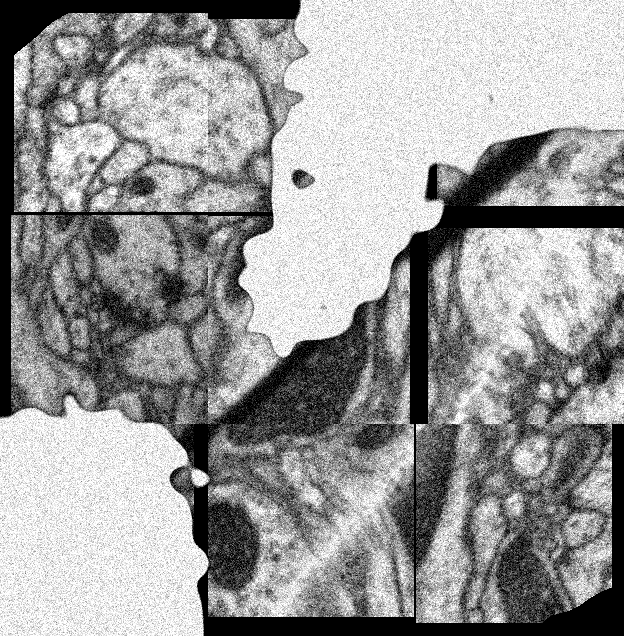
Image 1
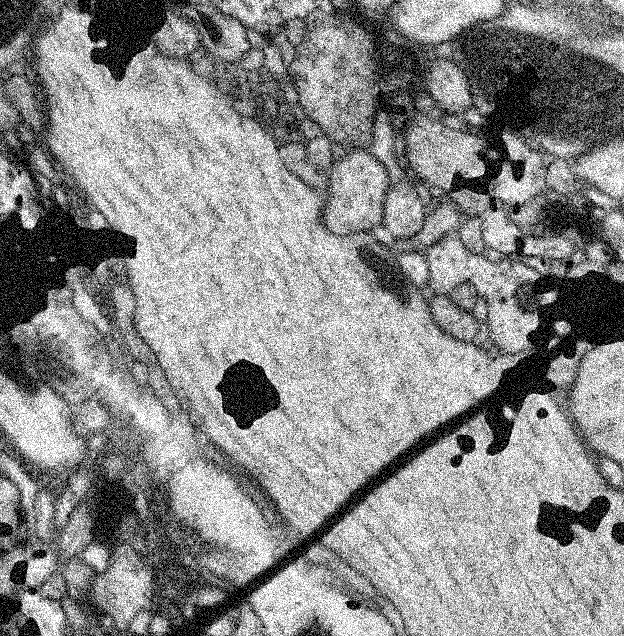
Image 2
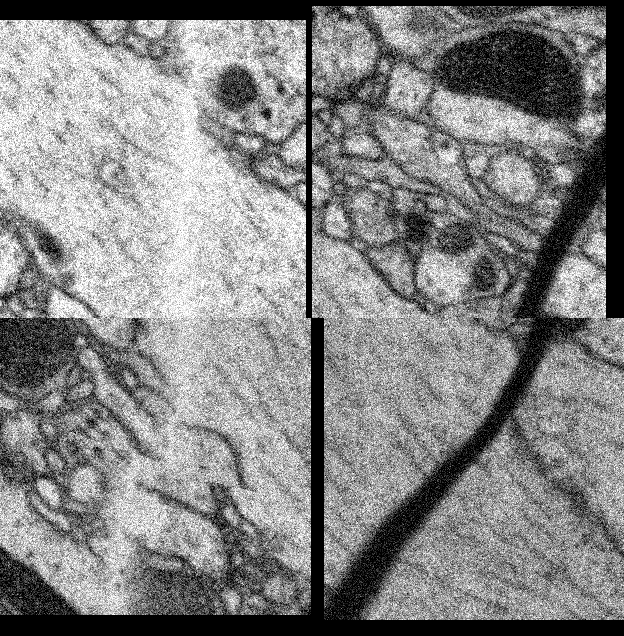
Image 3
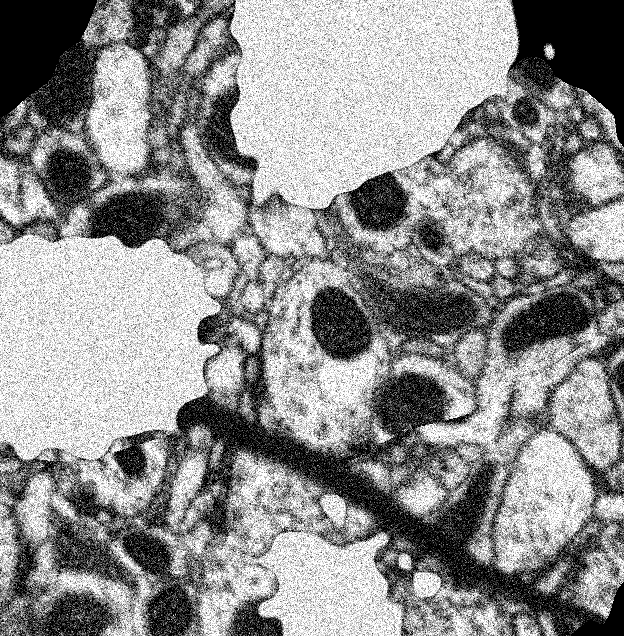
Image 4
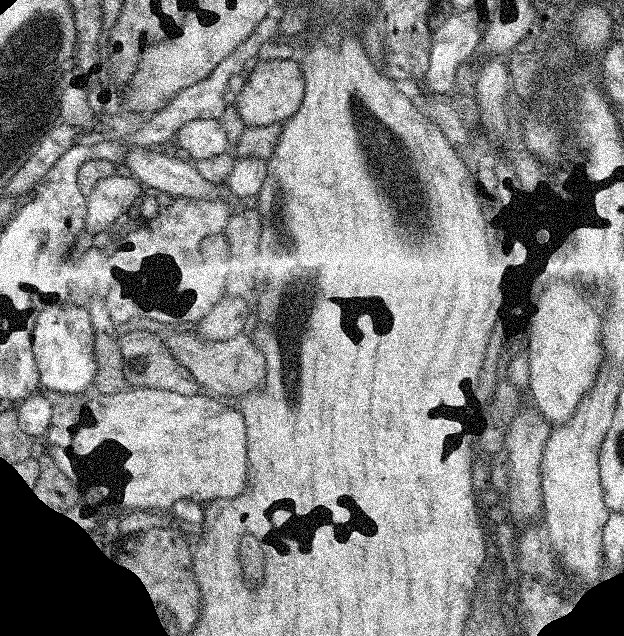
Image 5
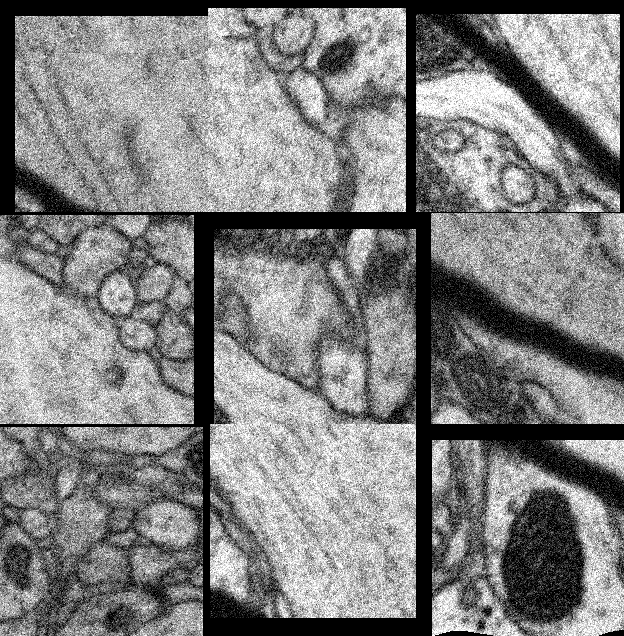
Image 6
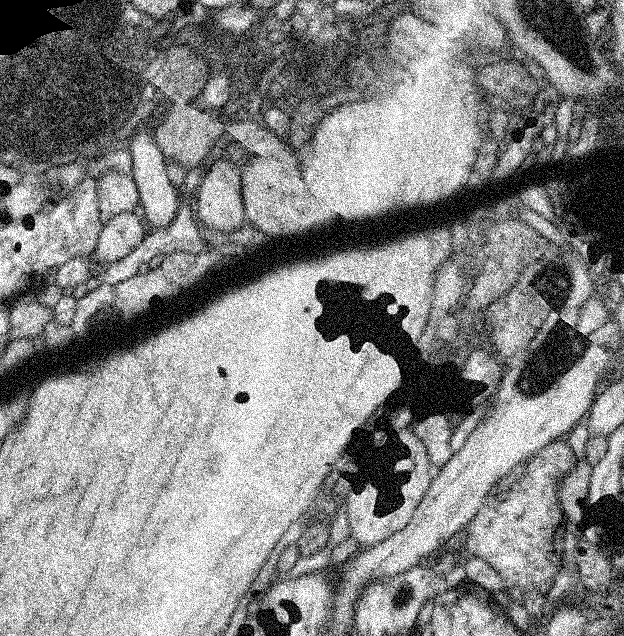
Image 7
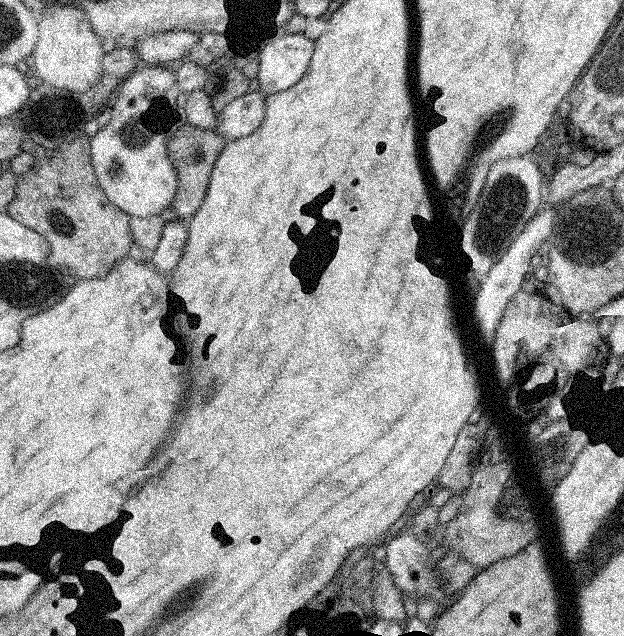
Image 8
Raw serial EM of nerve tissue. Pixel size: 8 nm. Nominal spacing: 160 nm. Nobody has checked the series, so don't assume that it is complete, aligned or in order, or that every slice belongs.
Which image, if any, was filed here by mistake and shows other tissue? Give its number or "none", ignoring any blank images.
4

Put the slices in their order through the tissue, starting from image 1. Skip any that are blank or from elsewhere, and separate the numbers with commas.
1, 5, 7, 2, 6, 3, 8

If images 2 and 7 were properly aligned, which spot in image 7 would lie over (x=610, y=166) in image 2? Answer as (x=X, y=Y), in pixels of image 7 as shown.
(x=17, y=169)

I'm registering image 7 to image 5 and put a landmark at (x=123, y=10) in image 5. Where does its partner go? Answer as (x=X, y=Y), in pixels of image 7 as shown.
(x=189, y=21)

